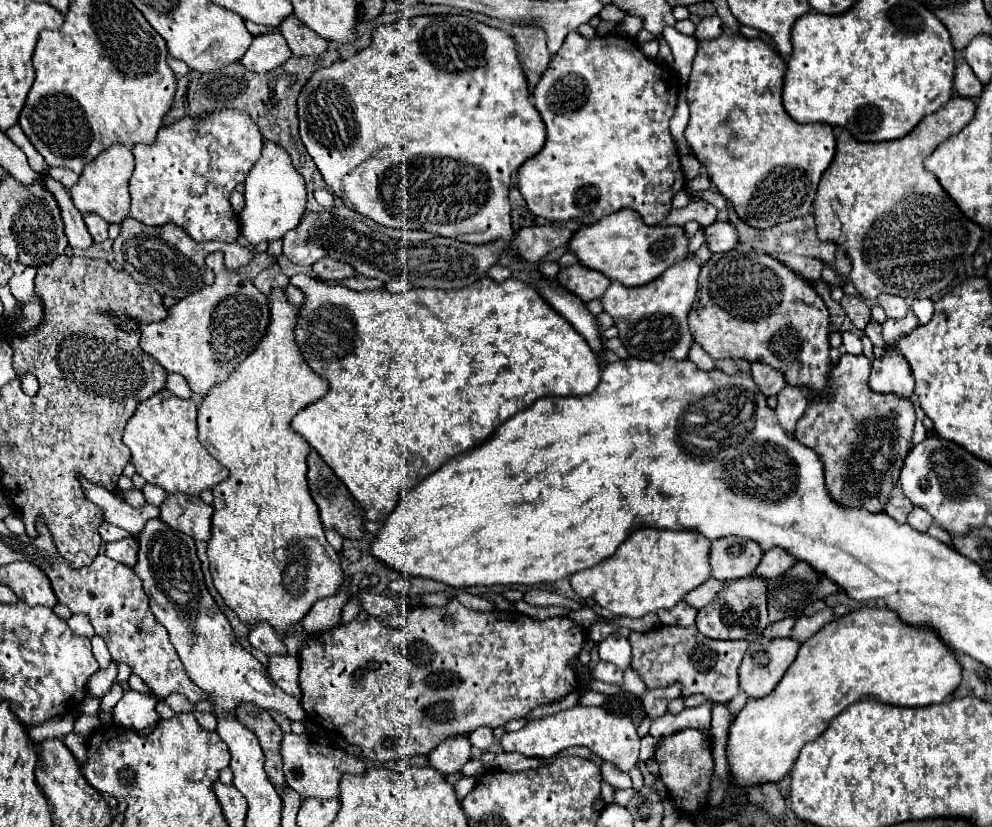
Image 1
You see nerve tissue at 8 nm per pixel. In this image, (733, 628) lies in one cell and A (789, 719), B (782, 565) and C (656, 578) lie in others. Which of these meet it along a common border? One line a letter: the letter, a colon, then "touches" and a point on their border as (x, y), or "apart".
A: apart
B: touches (759, 577)
C: apart

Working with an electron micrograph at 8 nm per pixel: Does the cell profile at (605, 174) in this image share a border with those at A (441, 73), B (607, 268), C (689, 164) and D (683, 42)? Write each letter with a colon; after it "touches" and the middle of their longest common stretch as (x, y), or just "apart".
A: touches (545, 138)
B: touches (618, 211)
C: touches (682, 170)
D: touches (676, 76)

